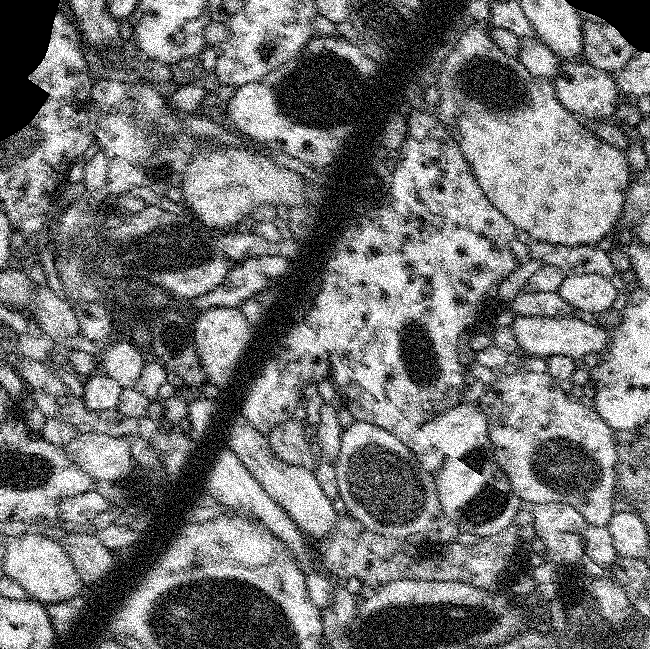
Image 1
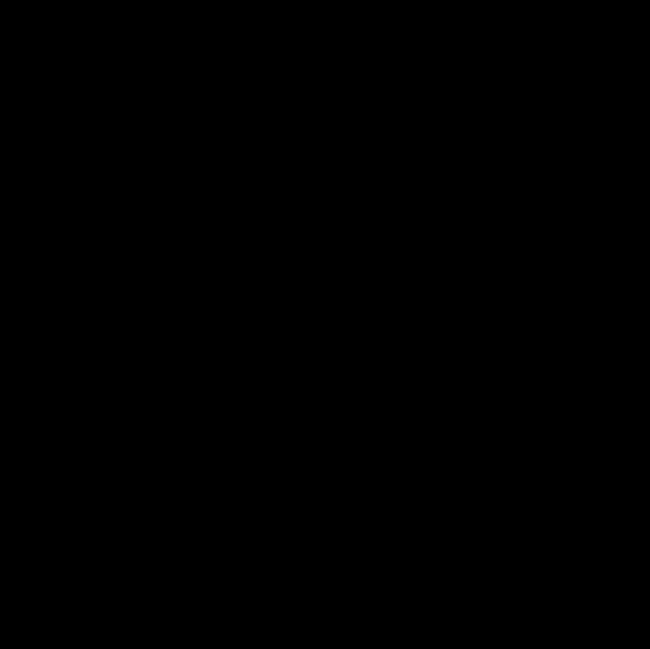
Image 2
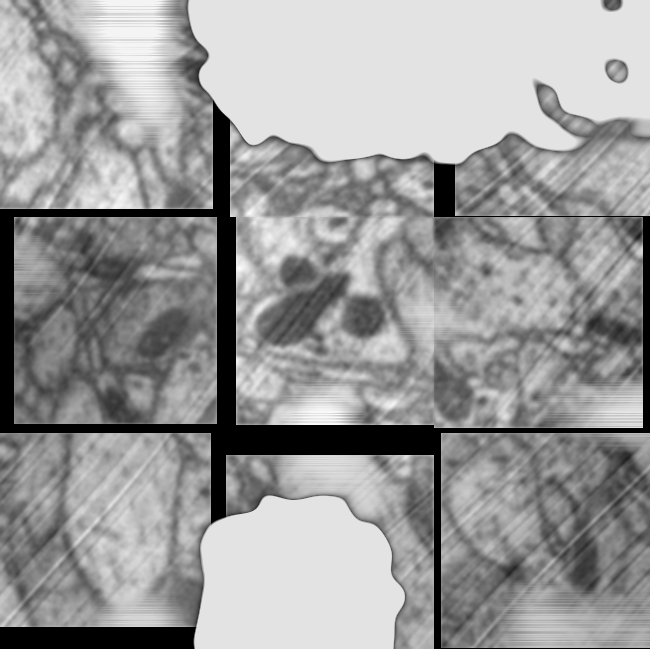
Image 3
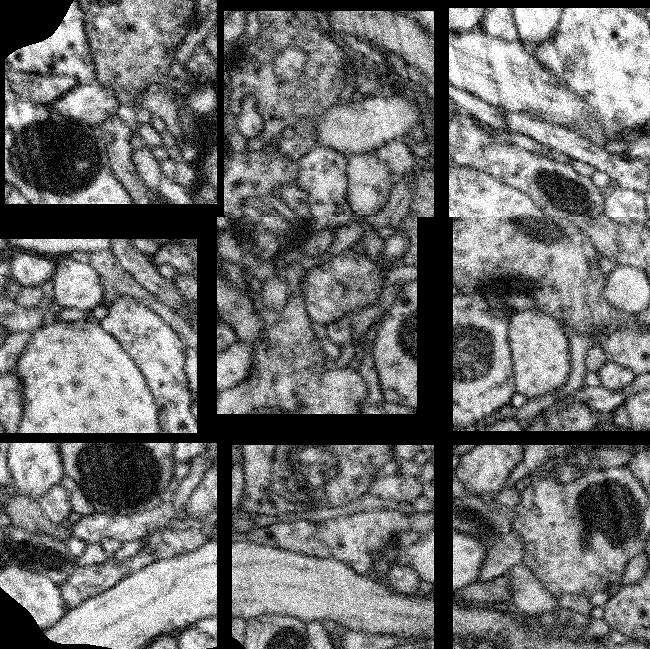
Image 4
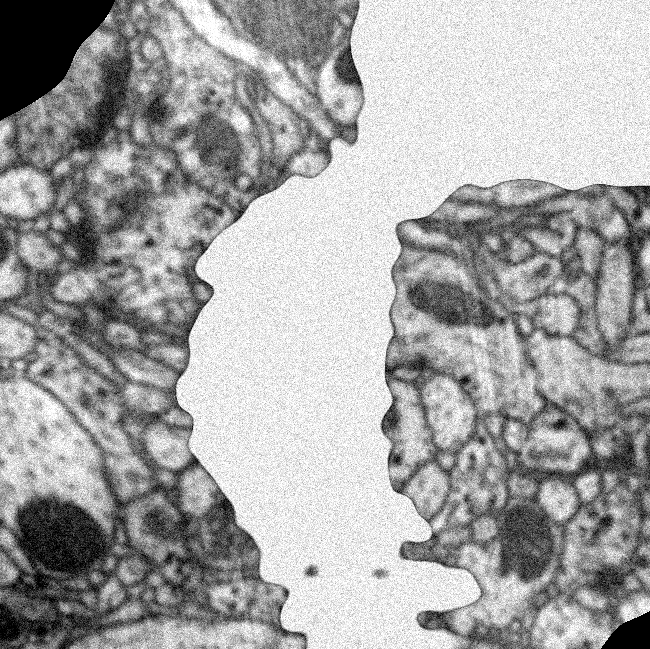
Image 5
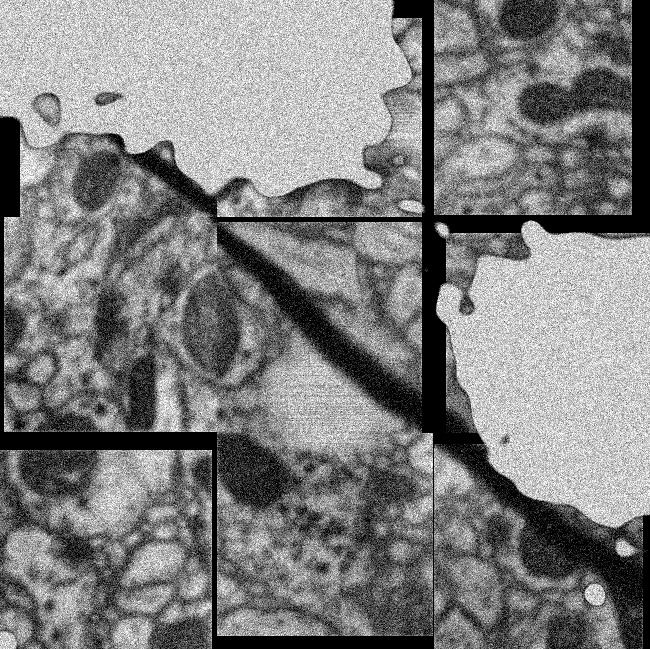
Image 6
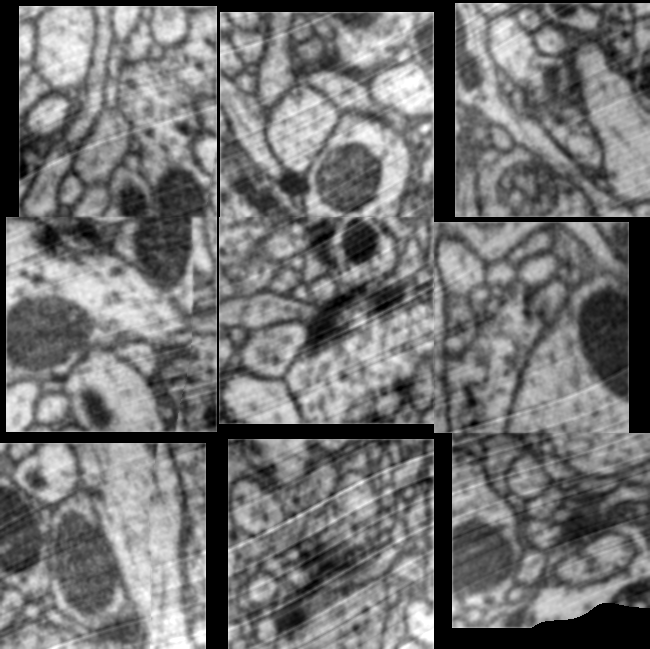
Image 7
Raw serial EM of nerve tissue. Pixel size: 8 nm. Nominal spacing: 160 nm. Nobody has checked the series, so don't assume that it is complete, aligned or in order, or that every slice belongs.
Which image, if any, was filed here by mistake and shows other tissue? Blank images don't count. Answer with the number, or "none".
3

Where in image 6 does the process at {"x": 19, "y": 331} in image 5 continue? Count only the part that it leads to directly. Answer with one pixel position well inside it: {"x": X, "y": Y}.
{"x": 131, "y": 635}

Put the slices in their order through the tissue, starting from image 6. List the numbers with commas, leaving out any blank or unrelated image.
6, 1, 7, 4, 5

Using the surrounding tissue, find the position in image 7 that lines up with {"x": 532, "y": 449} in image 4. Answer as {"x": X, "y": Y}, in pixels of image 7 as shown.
{"x": 351, "y": 77}

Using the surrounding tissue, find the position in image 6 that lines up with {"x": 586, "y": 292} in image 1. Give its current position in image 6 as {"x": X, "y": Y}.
{"x": 147, "y": 629}

